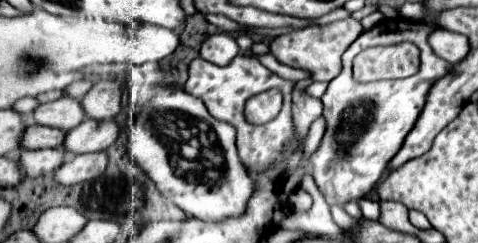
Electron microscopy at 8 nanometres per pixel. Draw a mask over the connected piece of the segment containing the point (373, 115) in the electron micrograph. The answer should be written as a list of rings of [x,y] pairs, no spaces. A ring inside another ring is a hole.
[[[386,19],[376,27],[364,31],[342,55],[342,71],[328,85],[328,91],[322,97],[324,103],[324,119],[328,123],[326,135],[318,147],[318,151],[310,157],[312,177],[326,199],[328,205],[344,205],[354,199],[362,199],[370,189],[378,183],[382,171],[388,167],[392,157],[402,147],[404,137],[412,129],[414,121],[424,107],[424,99],[432,81],[442,77],[450,65],[436,57],[426,43],[430,29],[436,29],[430,21],[412,23],[408,19]],[[402,41],[410,41],[420,49],[420,69],[416,75],[394,81],[372,81],[372,83],[354,83],[352,79],[352,59],[376,45],[396,45]]]

